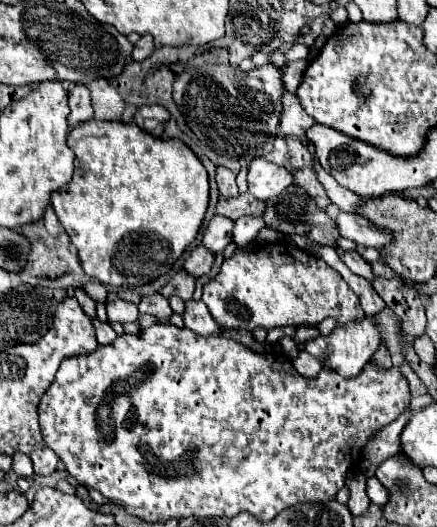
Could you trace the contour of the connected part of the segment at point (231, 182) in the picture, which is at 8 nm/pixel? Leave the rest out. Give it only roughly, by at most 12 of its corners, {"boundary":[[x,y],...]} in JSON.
{"boundary":[[217,165],[217,185],[223,197],[239,197],[235,173]]}

